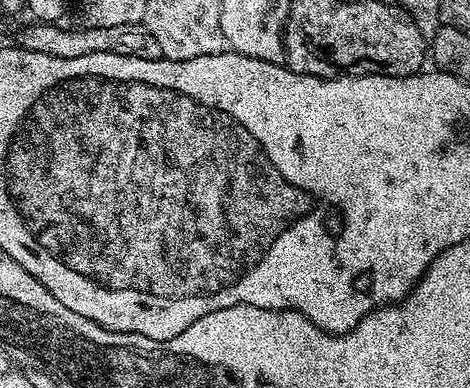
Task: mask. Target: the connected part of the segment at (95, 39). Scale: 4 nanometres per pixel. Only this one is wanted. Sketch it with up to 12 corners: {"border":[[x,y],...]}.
{"border":[[30,21],[20,45],[48,57],[163,58],[145,22],[62,27]]}

